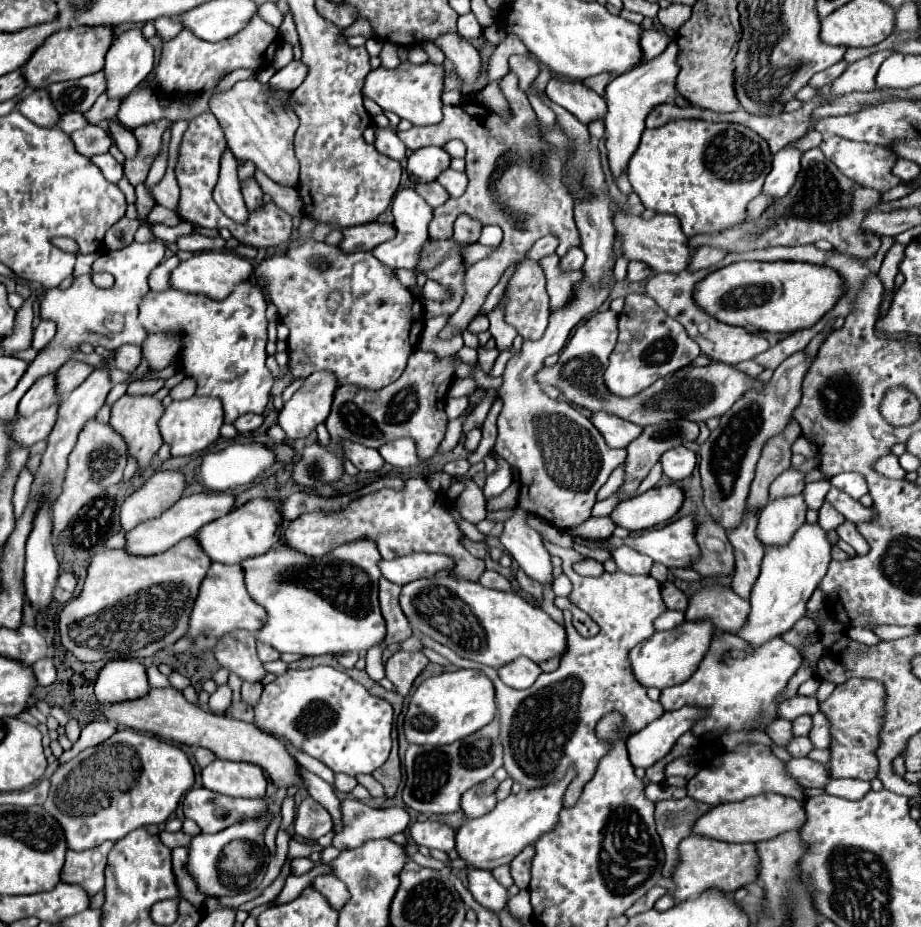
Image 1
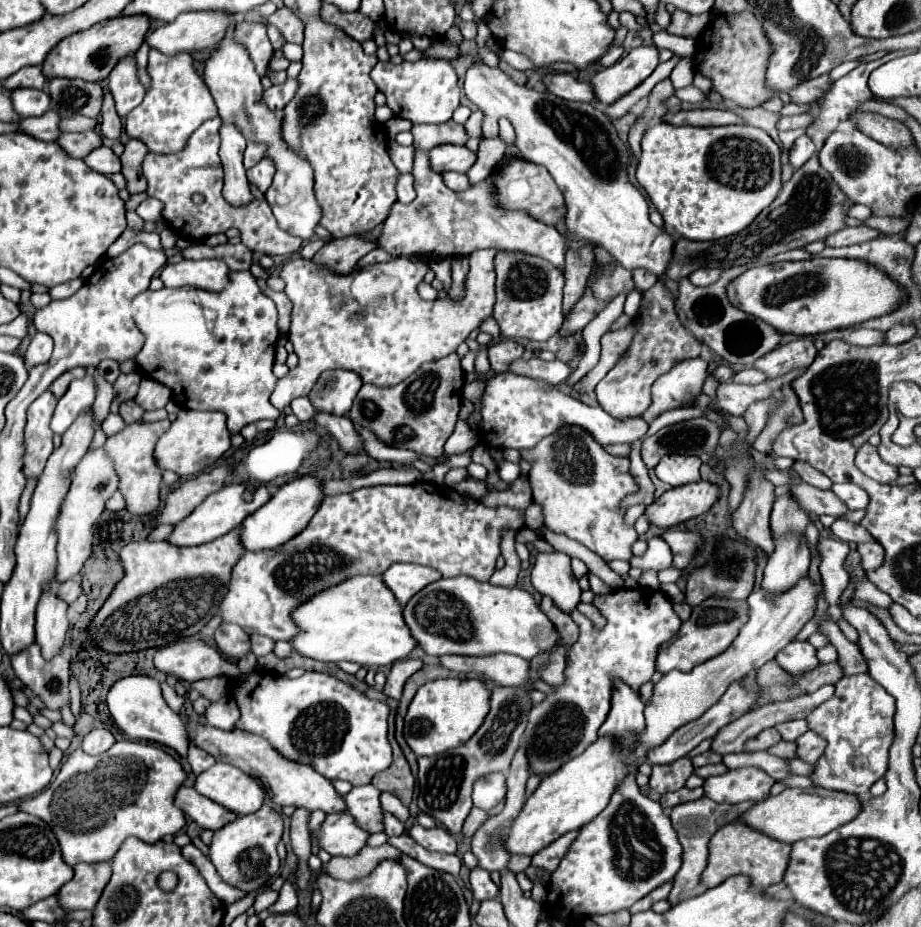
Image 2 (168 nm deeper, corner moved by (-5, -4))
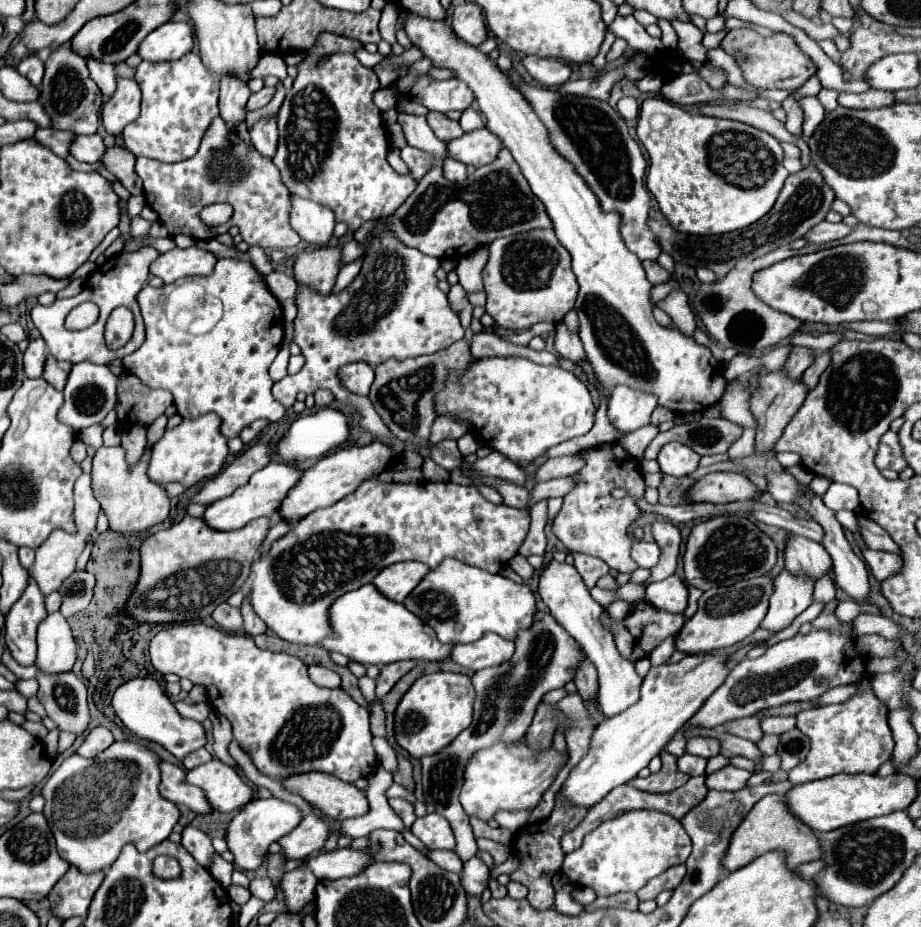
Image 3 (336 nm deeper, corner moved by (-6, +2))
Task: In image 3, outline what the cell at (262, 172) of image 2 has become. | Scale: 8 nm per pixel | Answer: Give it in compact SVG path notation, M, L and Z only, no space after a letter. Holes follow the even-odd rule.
M267 116L255 122L249 134L251 134L251 142L263 156L269 156L269 158L275 156L275 150L277 150L277 118L275 116Z

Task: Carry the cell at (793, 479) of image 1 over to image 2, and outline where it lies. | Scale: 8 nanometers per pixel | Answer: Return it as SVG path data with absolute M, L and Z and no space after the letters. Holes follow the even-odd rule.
M792 494L780 496L774 500L774 508L772 508L772 518L770 518L770 526L774 534L782 534L786 530L794 530L794 532L804 532L806 524L808 524L808 514L806 510L800 508L800 504L796 502L796 498Z

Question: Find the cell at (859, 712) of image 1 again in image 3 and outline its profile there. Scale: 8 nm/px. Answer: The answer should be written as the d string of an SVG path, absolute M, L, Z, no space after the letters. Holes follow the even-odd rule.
M865 678L857 684L861 692L843 704L829 704L799 712L797 730L801 730L809 742L811 750L807 758L789 772L789 780L793 784L805 784L821 778L829 778L835 774L857 774L867 772L875 774L879 766L891 758L893 754L893 738L891 728L887 724L889 710L887 706L873 694L871 680Z

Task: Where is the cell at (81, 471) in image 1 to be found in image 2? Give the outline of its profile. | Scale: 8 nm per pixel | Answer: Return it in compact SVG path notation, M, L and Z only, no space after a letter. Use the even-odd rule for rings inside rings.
M104 446L88 450L88 454L82 456L78 462L74 474L72 474L72 484L70 490L64 498L64 504L60 508L58 516L58 564L56 564L56 578L58 582L64 582L68 578L74 578L86 558L92 554L92 526L96 524L98 516L104 510L106 500L118 490L118 474L114 470L114 464L104 452Z

